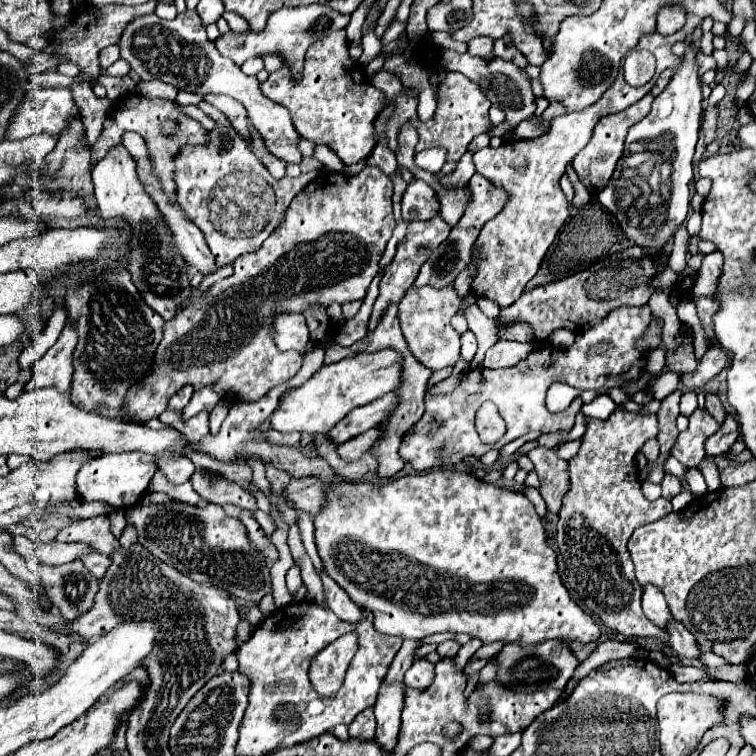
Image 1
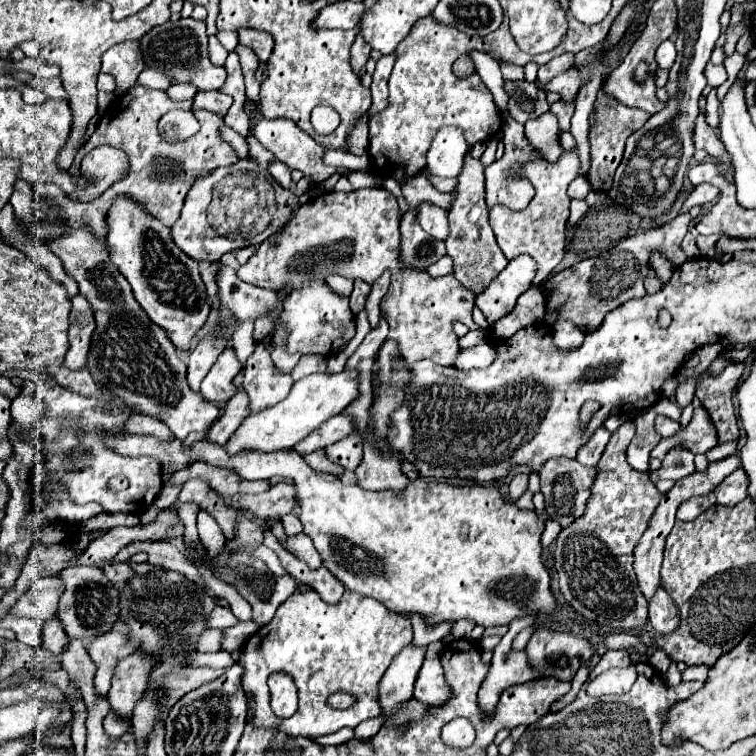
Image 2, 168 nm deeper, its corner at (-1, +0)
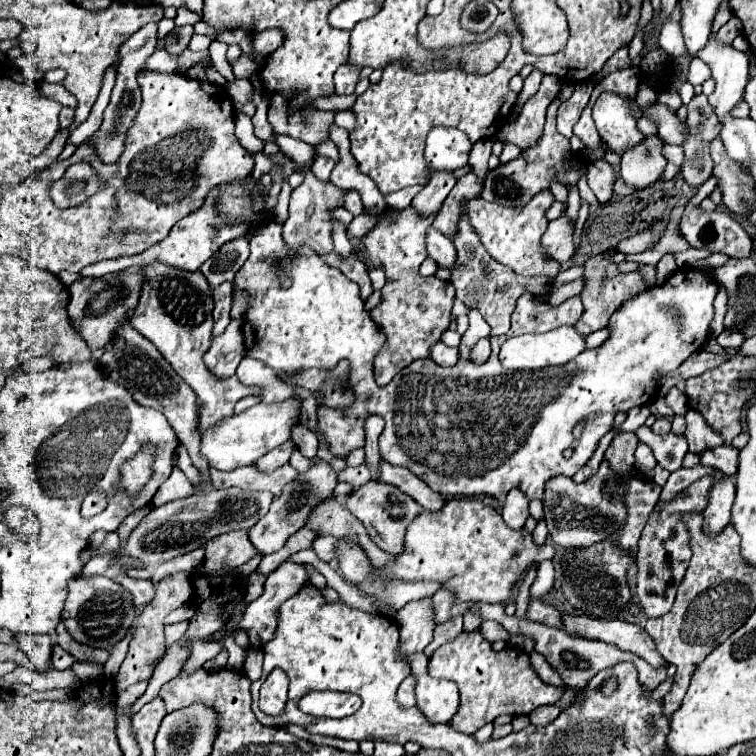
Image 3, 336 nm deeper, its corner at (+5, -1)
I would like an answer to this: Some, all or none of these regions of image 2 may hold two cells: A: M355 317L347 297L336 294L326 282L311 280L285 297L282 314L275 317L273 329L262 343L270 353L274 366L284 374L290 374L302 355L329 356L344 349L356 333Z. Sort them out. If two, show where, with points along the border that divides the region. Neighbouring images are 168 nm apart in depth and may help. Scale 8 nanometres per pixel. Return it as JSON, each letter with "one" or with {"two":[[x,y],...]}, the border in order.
{"A":{"two":[[280,317],[279,319],[287,328],[287,350],[289,352],[298,351],[302,354]]}}

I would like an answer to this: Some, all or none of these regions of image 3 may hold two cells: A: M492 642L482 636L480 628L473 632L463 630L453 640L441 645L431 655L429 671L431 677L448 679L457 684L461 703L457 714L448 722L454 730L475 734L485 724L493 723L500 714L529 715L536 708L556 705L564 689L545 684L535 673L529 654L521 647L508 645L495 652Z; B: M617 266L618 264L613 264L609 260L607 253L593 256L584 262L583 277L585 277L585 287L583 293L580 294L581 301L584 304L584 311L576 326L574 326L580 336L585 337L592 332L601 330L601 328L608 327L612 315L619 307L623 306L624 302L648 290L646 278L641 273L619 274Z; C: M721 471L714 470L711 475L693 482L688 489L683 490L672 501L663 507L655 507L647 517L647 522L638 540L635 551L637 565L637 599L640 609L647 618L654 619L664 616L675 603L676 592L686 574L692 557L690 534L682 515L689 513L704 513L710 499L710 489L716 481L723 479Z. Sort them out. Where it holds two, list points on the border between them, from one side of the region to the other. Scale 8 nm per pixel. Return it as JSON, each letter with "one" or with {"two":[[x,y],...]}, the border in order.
{"A":"one","B":"one","C":"one"}

